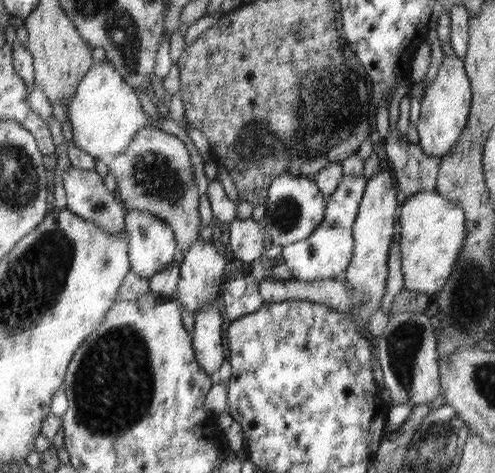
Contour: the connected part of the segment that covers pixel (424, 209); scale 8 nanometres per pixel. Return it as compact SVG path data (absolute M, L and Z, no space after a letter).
M437 191L404 198L399 209L398 240L402 256L405 288L418 293L438 293L446 285L465 245L466 214Z

